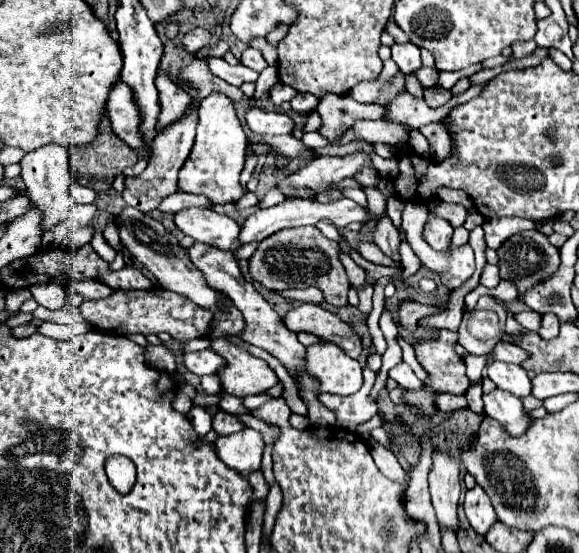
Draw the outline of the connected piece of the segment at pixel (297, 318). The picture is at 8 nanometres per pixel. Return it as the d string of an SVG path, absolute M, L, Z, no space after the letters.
M299 304L291 308L281 322L295 334L307 332L337 344L351 358L359 358L363 352L359 336L353 332L353 328L317 304Z

